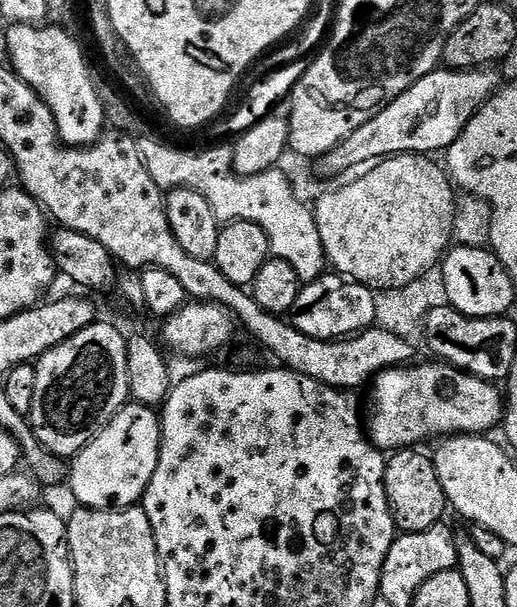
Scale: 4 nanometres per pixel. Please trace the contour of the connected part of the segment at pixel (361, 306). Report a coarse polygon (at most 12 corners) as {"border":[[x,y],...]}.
{"border":[[325,273],[297,290],[290,323],[340,340],[376,322],[373,288]]}

